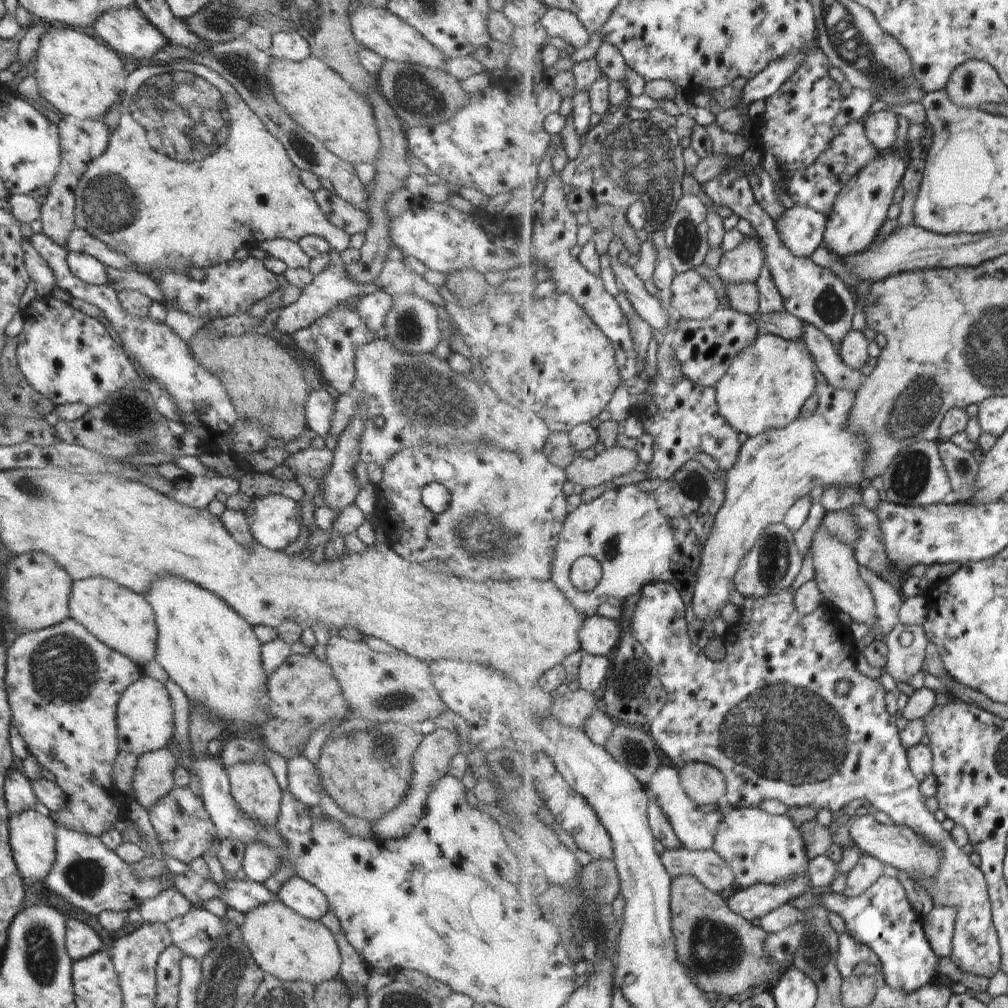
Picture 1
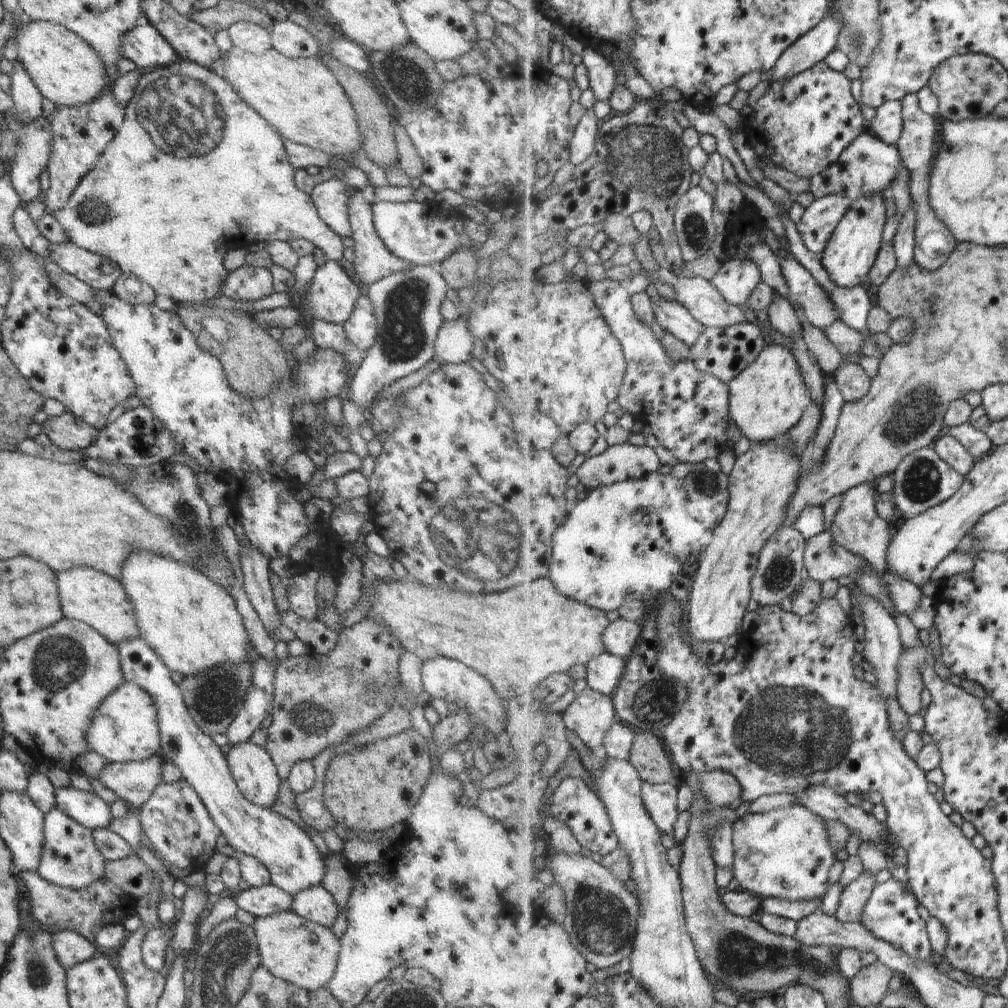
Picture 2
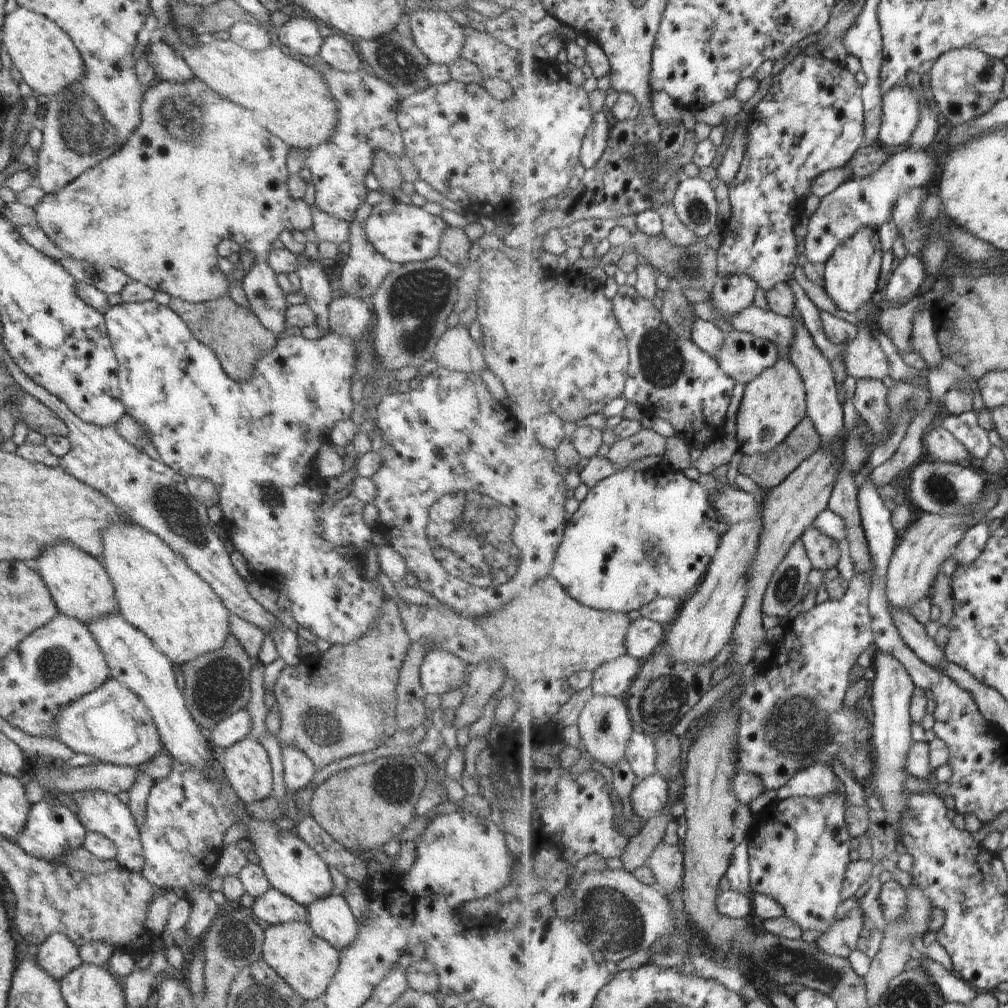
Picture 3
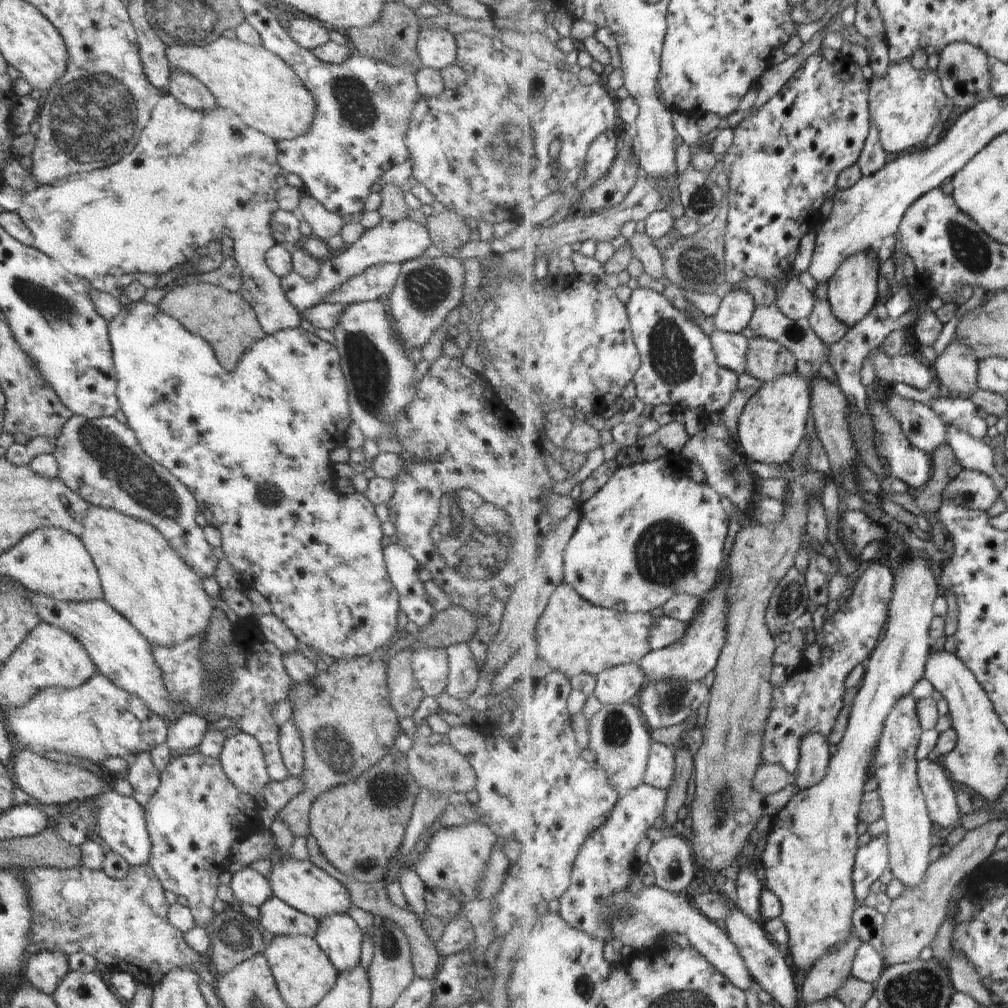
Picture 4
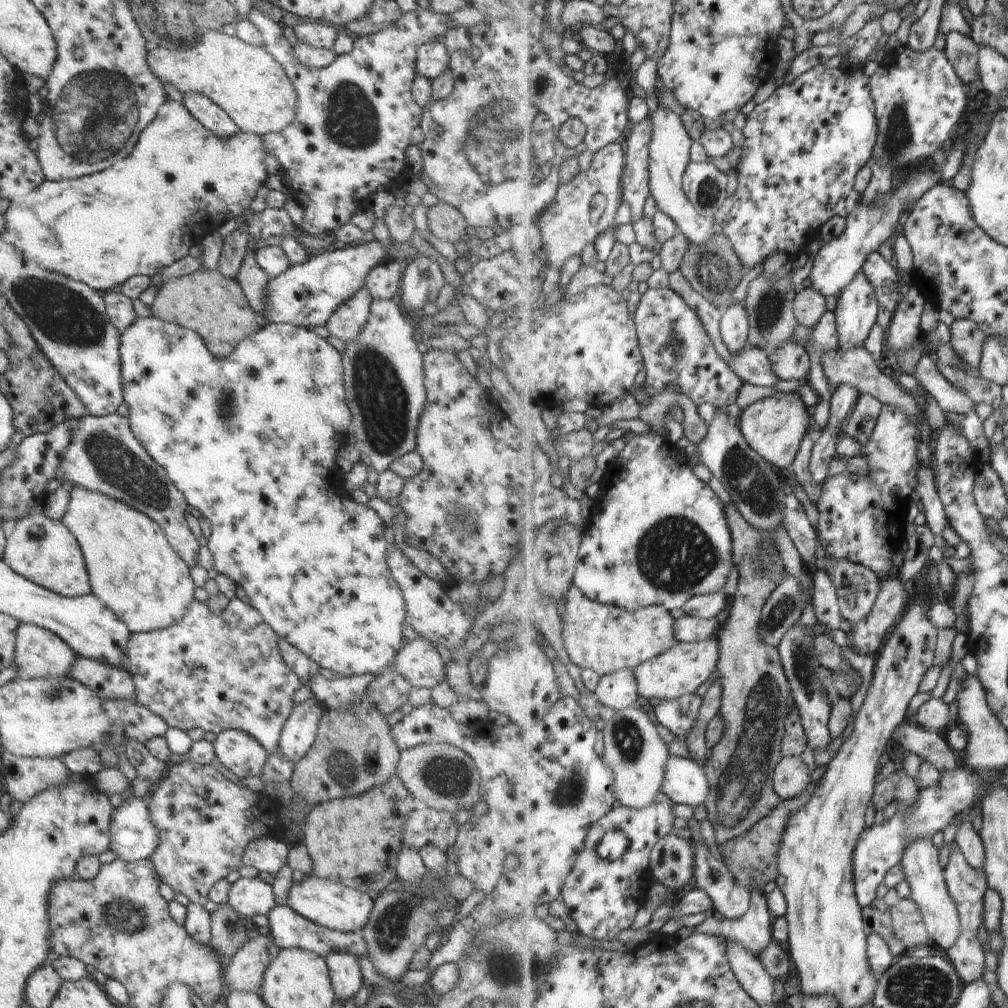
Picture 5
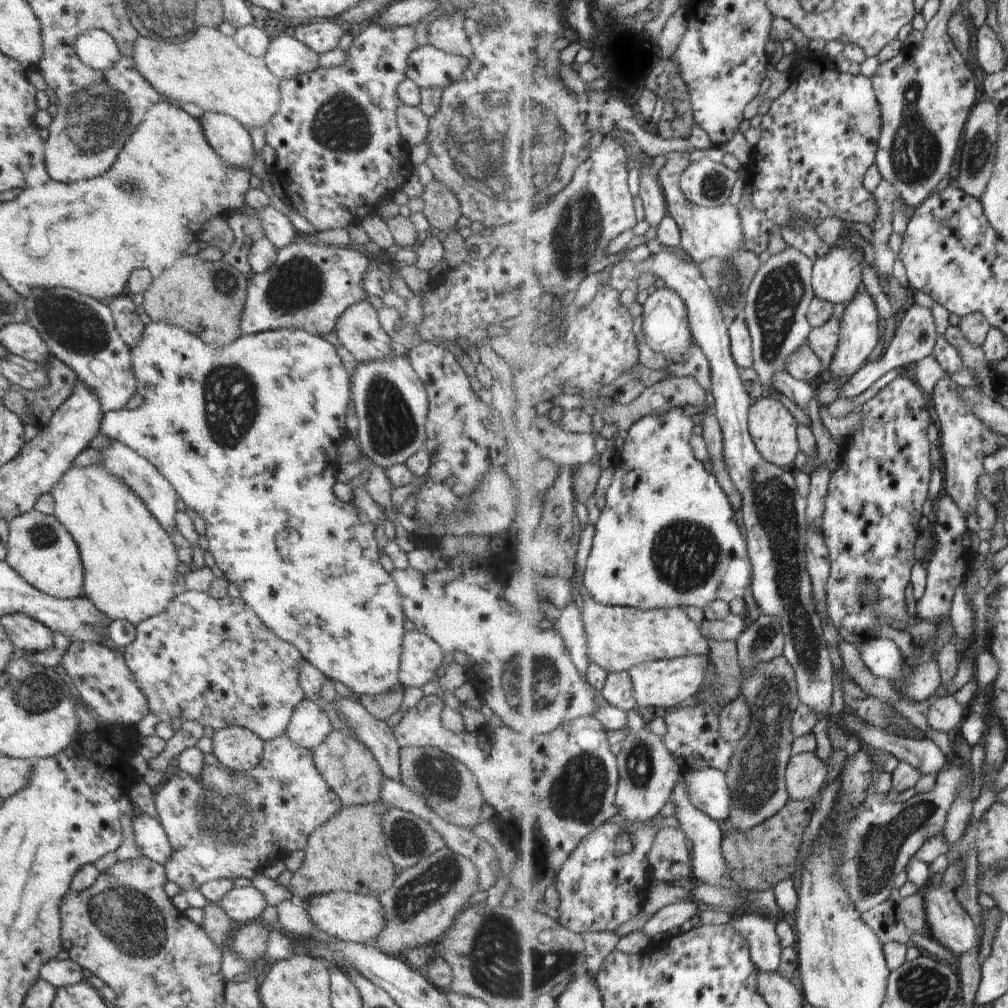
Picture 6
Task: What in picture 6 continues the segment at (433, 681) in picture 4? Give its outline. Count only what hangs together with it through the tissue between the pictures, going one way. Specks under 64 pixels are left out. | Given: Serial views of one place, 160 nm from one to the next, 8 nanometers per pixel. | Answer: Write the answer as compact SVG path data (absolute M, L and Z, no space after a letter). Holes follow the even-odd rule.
M416 630L405 632L400 662L400 682L403 687L421 688L430 682L444 664L445 655L426 634Z

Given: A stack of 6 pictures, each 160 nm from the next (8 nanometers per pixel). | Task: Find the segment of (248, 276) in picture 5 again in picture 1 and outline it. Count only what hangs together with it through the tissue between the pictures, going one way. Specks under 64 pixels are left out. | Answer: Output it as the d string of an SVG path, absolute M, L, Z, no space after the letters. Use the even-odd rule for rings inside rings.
M188 60L173 61L171 64L153 63L138 66L131 73L126 86L139 88L137 95L134 95L134 98L131 97L134 105L122 111L122 118L120 118L116 130L111 132L106 152L88 164L88 169L79 179L78 187L75 190L75 228L88 232L92 238L104 242L108 248L114 248L120 256L124 256L130 270L146 274L149 278L152 272L166 276L168 272L184 272L186 268L206 269L220 264L220 262L230 262L233 260L236 250L245 247L252 249L260 242L275 239L286 239L298 243L306 236L318 236L318 238L324 238L331 250L338 252L338 254L350 247L349 235L333 226L332 222L324 216L324 212L320 210L320 206L314 199L314 194L302 184L299 176L300 169L292 164L282 144L268 132L260 118L222 76L206 66Z

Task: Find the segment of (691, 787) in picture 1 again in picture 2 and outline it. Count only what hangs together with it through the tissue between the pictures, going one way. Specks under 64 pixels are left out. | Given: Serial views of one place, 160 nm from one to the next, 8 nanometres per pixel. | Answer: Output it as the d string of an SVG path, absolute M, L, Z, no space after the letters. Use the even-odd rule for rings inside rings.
M712 771L702 773L703 792L716 808L728 806L737 798L743 798L743 784L734 773L728 771Z

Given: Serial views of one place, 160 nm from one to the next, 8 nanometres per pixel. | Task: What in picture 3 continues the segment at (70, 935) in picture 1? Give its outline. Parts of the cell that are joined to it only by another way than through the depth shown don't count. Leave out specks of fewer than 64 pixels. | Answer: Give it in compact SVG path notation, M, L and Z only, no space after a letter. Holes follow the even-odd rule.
M60 933L51 934L39 944L37 961L56 980L60 980L83 963L77 944Z

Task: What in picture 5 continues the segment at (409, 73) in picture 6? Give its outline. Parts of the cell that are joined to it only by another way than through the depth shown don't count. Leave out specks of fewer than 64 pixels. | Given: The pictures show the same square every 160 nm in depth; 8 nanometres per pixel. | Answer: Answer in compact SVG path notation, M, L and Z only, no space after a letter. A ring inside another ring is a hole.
M441 39L422 44L416 52L417 75L426 76L428 80L438 78L449 72L448 52Z

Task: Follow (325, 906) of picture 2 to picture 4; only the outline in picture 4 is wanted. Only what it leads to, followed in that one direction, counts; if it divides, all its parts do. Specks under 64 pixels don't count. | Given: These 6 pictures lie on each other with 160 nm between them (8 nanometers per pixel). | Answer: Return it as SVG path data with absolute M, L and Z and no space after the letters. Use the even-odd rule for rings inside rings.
M332 913L318 921L313 939L339 972L360 963L363 933L348 913Z

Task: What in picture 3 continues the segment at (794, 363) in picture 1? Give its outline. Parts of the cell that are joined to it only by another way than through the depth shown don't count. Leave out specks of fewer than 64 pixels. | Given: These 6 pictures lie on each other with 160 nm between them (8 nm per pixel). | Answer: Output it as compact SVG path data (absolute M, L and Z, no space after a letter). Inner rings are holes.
M779 358L762 375L745 386L738 412L738 444L744 455L766 455L782 446L809 415L807 384L791 359Z

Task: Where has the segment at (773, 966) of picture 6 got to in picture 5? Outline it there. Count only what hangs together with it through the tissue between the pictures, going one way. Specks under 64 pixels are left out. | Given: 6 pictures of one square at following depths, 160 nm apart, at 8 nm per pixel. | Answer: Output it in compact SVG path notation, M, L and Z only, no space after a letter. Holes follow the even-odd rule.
M761 890L752 891L752 908L740 920L720 917L716 913L716 920L706 920L696 930L718 934L734 940L760 957L762 950L766 950L774 942L775 917L770 909L769 898Z

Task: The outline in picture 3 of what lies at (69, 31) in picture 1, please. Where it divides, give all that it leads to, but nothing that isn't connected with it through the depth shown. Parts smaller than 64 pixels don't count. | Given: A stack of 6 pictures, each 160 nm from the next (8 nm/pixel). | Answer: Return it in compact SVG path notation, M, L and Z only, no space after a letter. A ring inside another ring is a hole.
M20 6L4 17L2 42L10 54L13 66L16 66L34 94L47 100L84 78L85 64L79 50L53 20Z

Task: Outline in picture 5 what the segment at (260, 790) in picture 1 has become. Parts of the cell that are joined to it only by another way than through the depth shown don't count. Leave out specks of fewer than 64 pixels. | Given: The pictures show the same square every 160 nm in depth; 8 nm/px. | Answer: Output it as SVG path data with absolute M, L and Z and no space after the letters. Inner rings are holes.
M239 729L220 732L213 742L214 752L222 766L239 778L258 776L266 764L266 750L252 736Z

